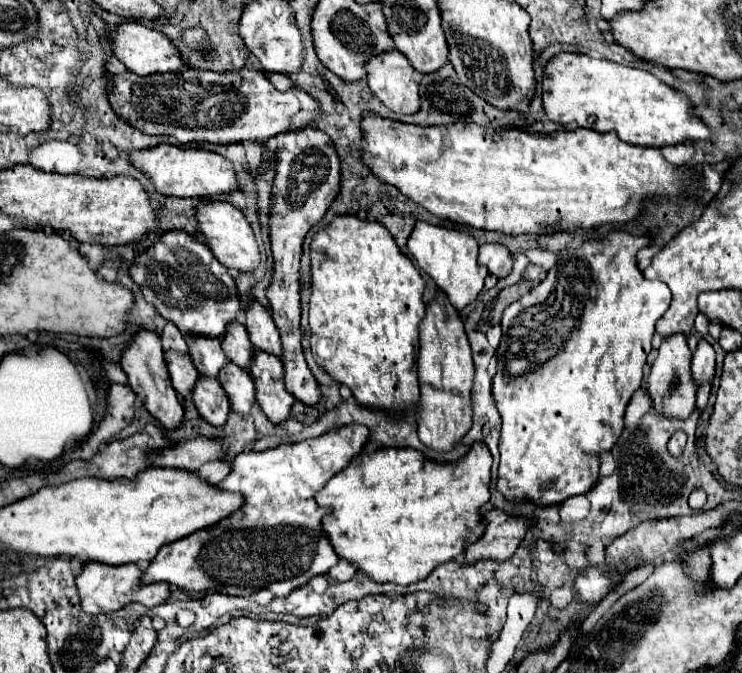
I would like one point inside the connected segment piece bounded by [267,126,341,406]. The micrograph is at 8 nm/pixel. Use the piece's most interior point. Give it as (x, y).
(308, 178)

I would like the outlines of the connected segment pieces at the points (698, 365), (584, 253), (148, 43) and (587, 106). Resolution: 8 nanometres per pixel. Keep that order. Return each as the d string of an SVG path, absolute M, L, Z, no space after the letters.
M699 340L697 352L693 354L693 380L697 386L703 386L705 382L713 382L715 378L715 350L709 342Z
M611 232L605 240L589 240L581 248L559 256L557 268L551 268L541 284L505 308L493 398L503 418L497 490L507 502L553 506L571 496L587 494L595 486L599 454L609 452L623 432L625 406L633 392L641 388L655 324L671 306L671 290L659 280L643 278L637 268L635 254L647 244L649 238L627 232Z
M125 22L117 26L117 36L113 44L113 54L133 72L139 76L149 76L157 72L177 72L185 62L181 58L181 52L171 42L169 36L165 36L159 30L147 28L139 22Z
M557 54L549 60L543 78L543 106L559 124L579 124L597 132L615 130L623 142L637 146L675 146L681 142L711 140L711 126L695 114L695 104L685 92L661 82L647 70L621 66L585 54Z

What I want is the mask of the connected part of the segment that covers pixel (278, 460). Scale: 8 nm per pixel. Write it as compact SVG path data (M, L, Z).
M349 424L339 430L327 432L313 440L303 440L297 444L281 444L263 452L243 452L231 462L229 476L217 484L217 488L227 492L243 494L243 504L231 516L219 520L215 526L197 530L181 540L175 540L159 550L155 560L147 566L141 576L143 584L171 582L181 590L195 592L219 592L229 596L249 596L263 588L269 588L275 596L287 596L293 588L307 584L313 576L325 574L331 566L339 562L333 552L327 534L321 528L321 518L329 510L317 506L315 492L321 490L339 470L343 470L353 456L357 456L367 442L369 430L361 424Z

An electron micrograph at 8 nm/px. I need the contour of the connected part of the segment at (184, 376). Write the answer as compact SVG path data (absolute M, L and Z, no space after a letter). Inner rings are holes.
M167 350L165 352L165 358L167 358L167 368L169 368L169 374L171 374L171 382L173 382L173 388L175 392L185 398L193 386L197 384L197 368L193 366L189 354L177 354L175 350Z

